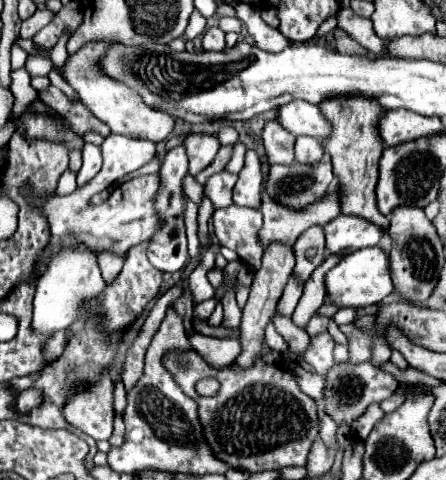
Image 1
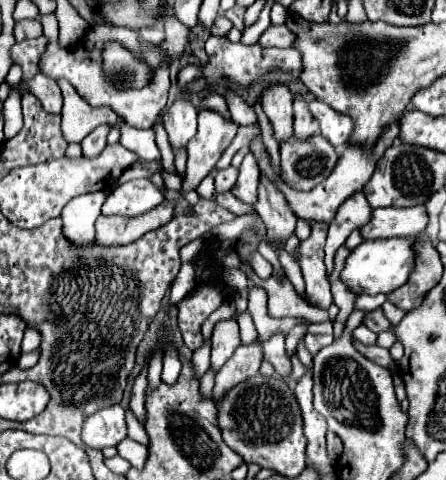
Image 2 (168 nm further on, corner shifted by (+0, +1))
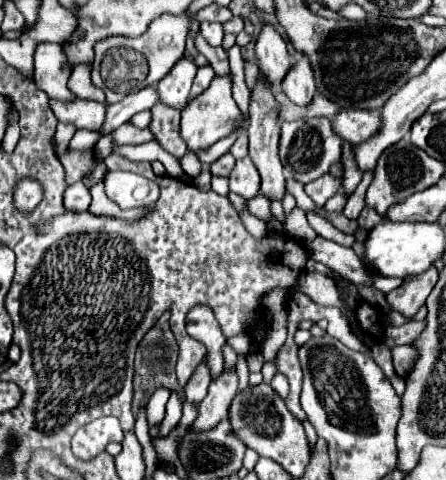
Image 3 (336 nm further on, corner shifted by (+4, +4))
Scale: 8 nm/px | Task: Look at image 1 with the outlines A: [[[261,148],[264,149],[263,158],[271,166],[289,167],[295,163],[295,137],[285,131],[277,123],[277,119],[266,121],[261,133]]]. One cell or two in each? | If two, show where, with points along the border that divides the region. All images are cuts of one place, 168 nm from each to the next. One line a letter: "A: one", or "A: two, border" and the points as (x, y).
A: one

